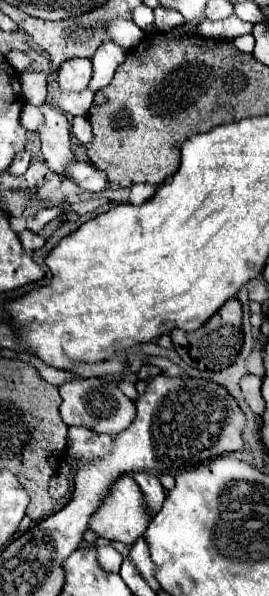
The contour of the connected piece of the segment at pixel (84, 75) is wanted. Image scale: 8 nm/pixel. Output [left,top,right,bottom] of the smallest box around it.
[57,58,93,92]

